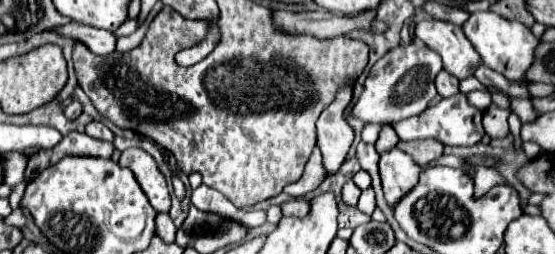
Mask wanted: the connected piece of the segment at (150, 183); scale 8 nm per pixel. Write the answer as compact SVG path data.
M128 148L120 156L122 166L130 166L140 188L148 196L152 208L156 212L168 212L170 210L170 194L166 180L162 172L158 170L156 160L142 148Z

